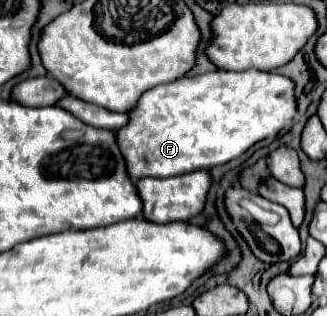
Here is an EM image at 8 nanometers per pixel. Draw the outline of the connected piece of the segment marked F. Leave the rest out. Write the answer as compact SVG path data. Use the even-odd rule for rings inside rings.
M216 69L212 73L196 77L180 77L172 83L158 85L146 91L138 105L128 113L130 123L122 127L116 137L124 153L128 175L132 181L142 177L172 177L190 173L196 169L210 169L232 159L238 159L258 141L278 135L298 113L298 101L294 93L294 81L286 75L268 73L260 69L248 71L224 71Z

